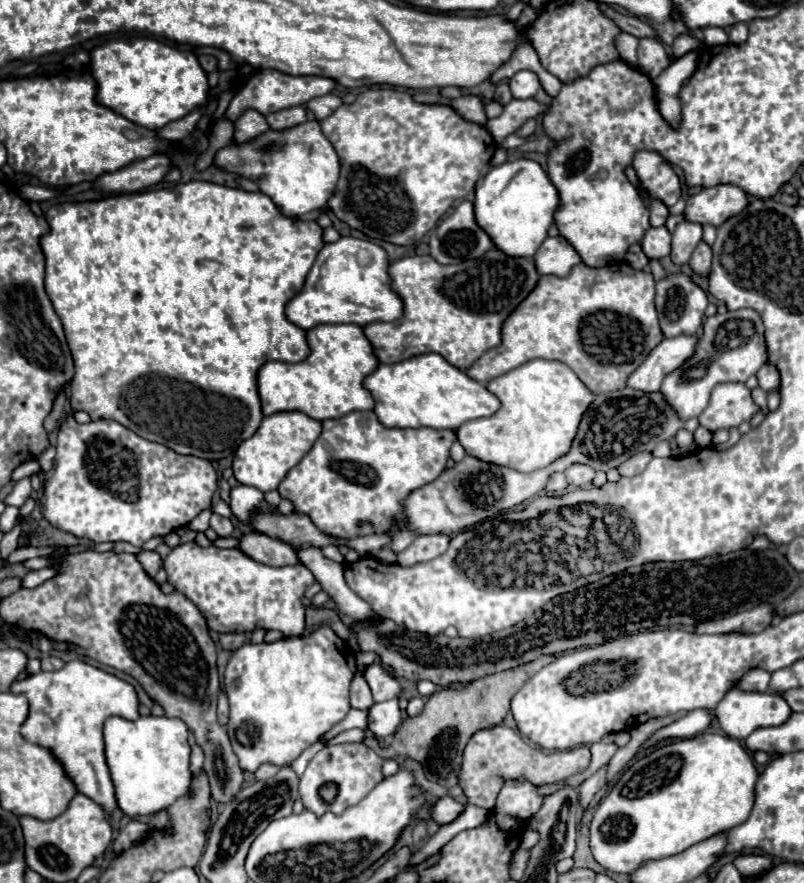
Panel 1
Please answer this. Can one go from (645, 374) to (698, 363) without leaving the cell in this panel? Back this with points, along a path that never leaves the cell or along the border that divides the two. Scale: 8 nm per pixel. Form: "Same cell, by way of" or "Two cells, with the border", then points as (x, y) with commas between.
Two cells, with the border (660, 391), (665, 376), (679, 368), (679, 366), (682, 366), (683, 362), (693, 355), (698, 342), (697, 336)

